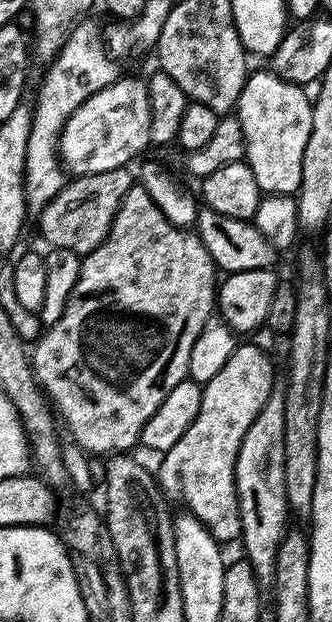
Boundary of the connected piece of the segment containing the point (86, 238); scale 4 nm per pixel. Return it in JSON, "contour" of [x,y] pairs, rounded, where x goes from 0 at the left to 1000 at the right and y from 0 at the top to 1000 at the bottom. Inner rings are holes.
{"contour":[[[386,268],[349,270],[211,288],[117,344],[123,379],[139,386],[139,394],[214,402],[253,415],[265,405],[286,402],[286,395],[307,392],[334,370],[346,344],[364,336],[383,305],[404,301],[407,283],[389,275]]]}

